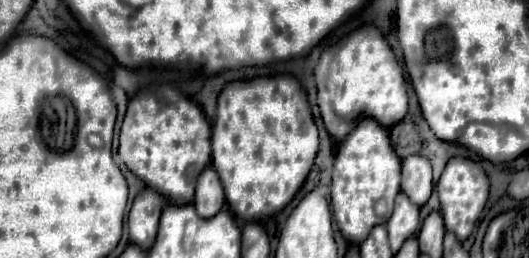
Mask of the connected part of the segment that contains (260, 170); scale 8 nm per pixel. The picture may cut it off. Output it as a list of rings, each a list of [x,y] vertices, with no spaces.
[[[280,74],[280,76],[264,76],[264,78],[254,78],[254,80],[228,82],[222,88],[220,96],[218,96],[218,108],[216,108],[216,118],[214,118],[214,124],[212,124],[210,142],[212,142],[212,166],[218,170],[218,176],[222,180],[230,212],[236,218],[240,218],[242,222],[258,222],[264,216],[280,212],[294,198],[298,188],[304,184],[304,180],[306,180],[306,176],[308,176],[308,172],[310,172],[310,168],[314,164],[314,156],[318,152],[318,130],[316,130],[316,124],[314,124],[314,118],[312,118],[312,112],[310,112],[310,104],[308,104],[306,92],[300,86],[300,82],[294,76],[290,76],[290,74]]]

